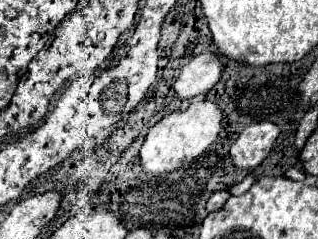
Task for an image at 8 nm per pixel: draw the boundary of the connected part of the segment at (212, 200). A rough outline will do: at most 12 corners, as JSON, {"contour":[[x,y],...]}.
{"contour":[[215,191],[207,201],[209,213],[219,211],[227,199],[227,191]]}

